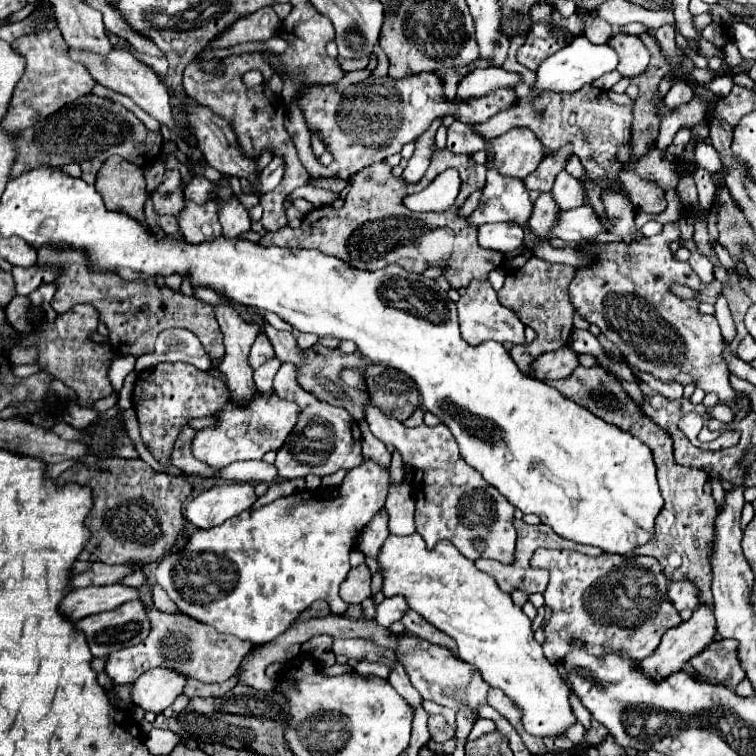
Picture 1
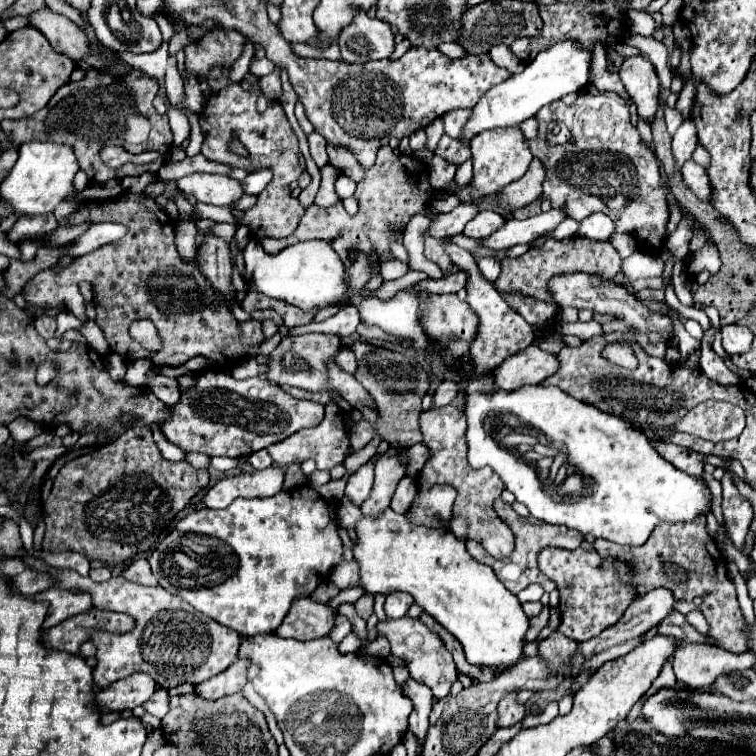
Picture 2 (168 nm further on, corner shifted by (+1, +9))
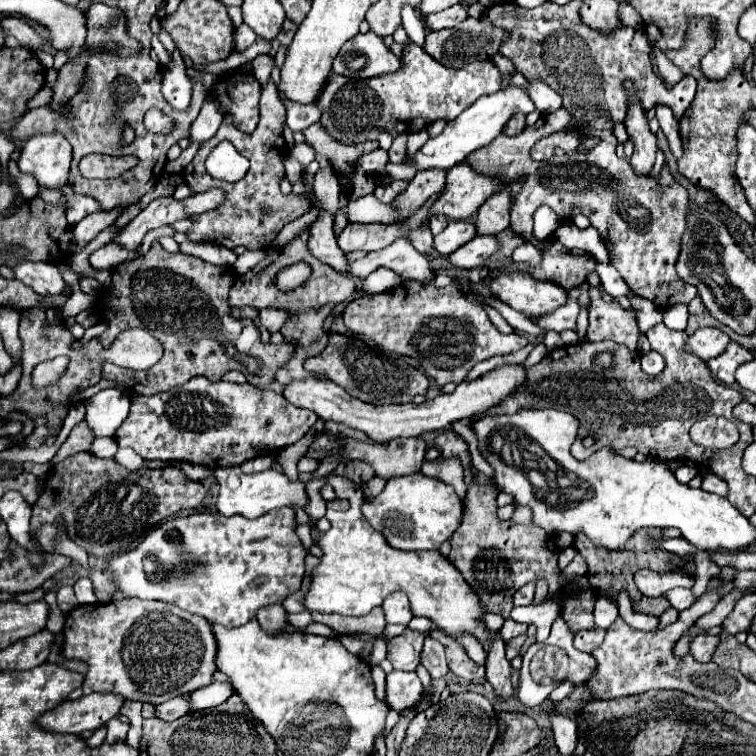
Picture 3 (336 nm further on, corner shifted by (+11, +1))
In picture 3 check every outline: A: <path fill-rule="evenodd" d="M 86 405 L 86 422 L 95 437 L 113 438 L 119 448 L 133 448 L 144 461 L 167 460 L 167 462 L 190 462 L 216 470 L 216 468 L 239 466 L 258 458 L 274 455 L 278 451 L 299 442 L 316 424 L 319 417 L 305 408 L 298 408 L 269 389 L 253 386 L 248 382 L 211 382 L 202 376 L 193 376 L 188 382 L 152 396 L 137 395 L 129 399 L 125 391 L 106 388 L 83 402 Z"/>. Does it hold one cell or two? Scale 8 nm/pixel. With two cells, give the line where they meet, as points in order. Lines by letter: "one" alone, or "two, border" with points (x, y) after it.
A: two, border (131, 401), (127, 416), (115, 429), (112, 434), (113, 436)

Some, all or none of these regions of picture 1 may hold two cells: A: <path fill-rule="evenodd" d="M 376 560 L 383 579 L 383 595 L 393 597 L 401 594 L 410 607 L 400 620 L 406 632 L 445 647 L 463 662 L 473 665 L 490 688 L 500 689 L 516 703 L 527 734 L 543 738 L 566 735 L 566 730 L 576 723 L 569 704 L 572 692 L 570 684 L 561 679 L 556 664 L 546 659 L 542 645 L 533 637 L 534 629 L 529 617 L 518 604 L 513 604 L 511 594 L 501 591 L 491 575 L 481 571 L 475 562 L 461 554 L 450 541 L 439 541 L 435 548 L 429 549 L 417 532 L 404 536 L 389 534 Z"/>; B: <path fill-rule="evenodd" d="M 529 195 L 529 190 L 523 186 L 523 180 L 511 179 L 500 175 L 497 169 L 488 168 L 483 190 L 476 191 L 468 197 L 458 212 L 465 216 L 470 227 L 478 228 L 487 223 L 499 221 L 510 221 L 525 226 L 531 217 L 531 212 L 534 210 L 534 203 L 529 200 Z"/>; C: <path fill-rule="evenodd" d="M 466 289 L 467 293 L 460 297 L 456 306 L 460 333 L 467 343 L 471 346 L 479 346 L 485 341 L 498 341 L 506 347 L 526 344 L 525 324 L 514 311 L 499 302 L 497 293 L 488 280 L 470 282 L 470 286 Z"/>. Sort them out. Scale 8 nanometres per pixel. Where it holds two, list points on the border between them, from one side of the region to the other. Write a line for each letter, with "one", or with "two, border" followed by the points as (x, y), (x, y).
A: two, border (410, 609), (418, 612), (443, 633), (447, 634), (455, 642), (456, 653)
B: two, border (482, 191), (477, 206), (466, 218)
C: one

